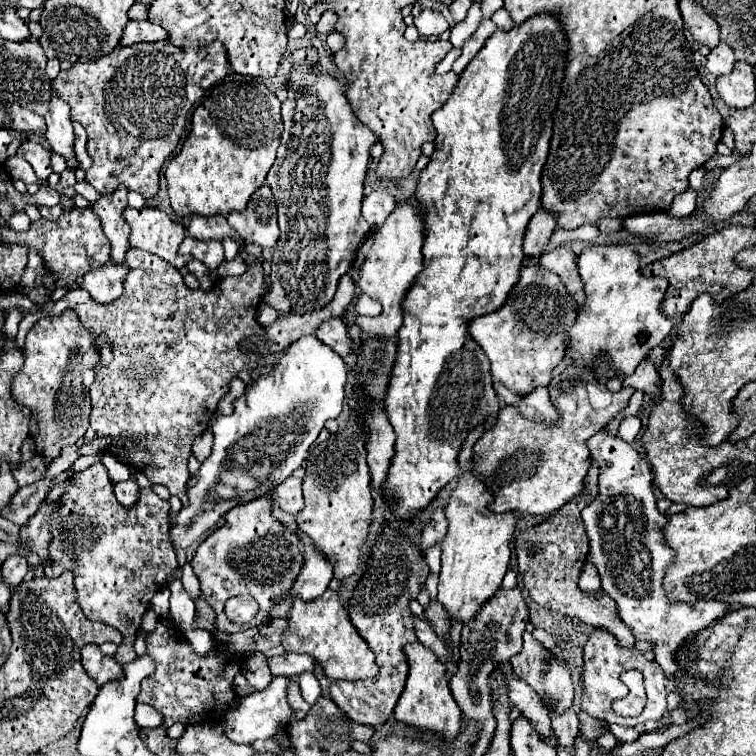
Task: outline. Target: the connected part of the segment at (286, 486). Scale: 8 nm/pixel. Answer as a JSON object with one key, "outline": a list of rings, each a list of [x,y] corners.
{"outline":[[[289,476],[283,484],[279,484],[279,486],[275,488],[273,502],[275,502],[281,510],[285,510],[285,512],[299,514],[299,510],[303,510],[301,484],[303,484],[303,480],[301,480],[301,478]]]}

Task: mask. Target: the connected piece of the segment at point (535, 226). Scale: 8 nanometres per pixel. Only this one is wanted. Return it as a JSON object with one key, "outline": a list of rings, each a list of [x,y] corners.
{"outline":[[[539,208],[535,212],[535,216],[531,218],[527,232],[525,232],[525,244],[523,244],[523,252],[525,256],[535,256],[539,258],[543,254],[543,250],[547,248],[553,232],[555,232],[555,214]]]}

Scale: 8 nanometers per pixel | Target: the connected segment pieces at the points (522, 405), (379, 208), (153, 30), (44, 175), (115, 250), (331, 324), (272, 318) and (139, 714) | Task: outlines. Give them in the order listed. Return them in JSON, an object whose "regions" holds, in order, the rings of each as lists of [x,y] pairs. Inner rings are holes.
{"regions":[[[[493,382],[493,388],[497,396],[505,400],[505,404],[519,406],[521,414],[525,414],[529,420],[551,424],[559,418],[557,410],[549,400],[547,388],[535,388],[531,394],[523,394],[523,398],[519,398],[519,394],[511,394],[511,390],[507,390],[507,386],[503,386],[501,382]]],[[[377,188],[363,200],[363,218],[369,222],[373,230],[377,230],[383,224],[383,220],[393,212],[393,208],[395,208],[395,198],[383,188]]],[[[147,20],[127,22],[127,26],[123,28],[121,46],[133,46],[133,44],[139,44],[139,42],[159,42],[159,40],[165,40],[165,38],[167,38],[167,32],[157,24],[151,24]]],[[[33,140],[23,142],[17,150],[17,156],[25,158],[33,166],[39,182],[45,182],[51,176],[53,170],[51,170],[51,164],[49,164],[49,150],[45,146],[41,146],[39,142],[33,142]]],[[[119,186],[113,194],[101,196],[93,210],[101,218],[105,236],[111,242],[111,260],[123,262],[125,252],[129,250],[129,226],[123,222],[123,210],[127,208],[127,188]]],[[[333,318],[333,320],[323,322],[317,328],[317,338],[323,344],[331,346],[331,350],[335,350],[341,358],[347,358],[353,352],[353,342],[347,334],[347,324],[341,318]]],[[[261,302],[258,308],[257,321],[261,326],[266,327],[275,322],[279,317],[279,313],[272,307]]],[[[137,704],[135,708],[135,724],[137,728],[142,729],[155,728],[155,726],[161,726],[163,724],[163,718],[159,714],[155,714],[155,710],[147,704]]]]}

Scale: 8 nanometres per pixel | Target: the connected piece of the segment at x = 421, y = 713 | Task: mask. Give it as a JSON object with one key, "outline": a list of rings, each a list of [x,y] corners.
{"outline":[[[419,640],[403,646],[403,652],[407,656],[409,674],[407,674],[405,690],[395,706],[395,718],[399,722],[405,722],[405,724],[411,724],[417,728],[433,730],[445,738],[457,736],[459,728],[461,728],[461,710],[451,696],[451,688],[449,688],[449,680],[445,676],[443,662],[439,662],[439,658],[435,658],[435,654],[431,654],[431,650],[421,646]]]}

